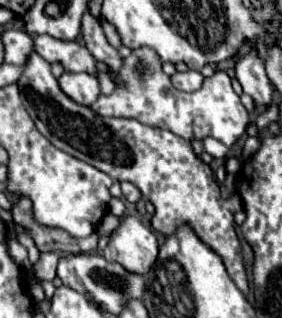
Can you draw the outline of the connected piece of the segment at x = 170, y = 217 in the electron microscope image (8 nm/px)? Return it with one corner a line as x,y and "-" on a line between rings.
32,53
28,59
28,65
24,67
18,83
22,105
26,107
38,131
52,145
94,165
120,183
134,183
156,207
152,217
152,227
156,231
172,235
180,225
190,223
200,239
222,257
236,287
248,295
248,275
240,255
240,241
234,231
234,213
242,209
242,203
226,203
222,199
212,169
194,155
190,141
184,141
170,131
142,125
136,119
104,119
90,107
78,105
60,89
58,79
50,71
50,63
44,61
38,53

